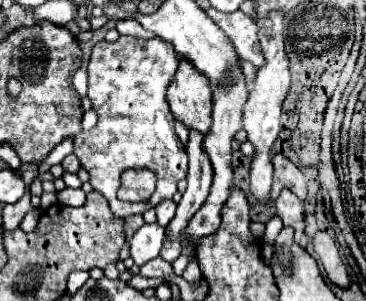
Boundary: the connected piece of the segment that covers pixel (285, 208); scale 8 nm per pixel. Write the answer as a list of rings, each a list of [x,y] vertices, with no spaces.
[[[284,189],[284,193],[280,193],[280,197],[276,199],[276,211],[282,217],[284,225],[294,227],[294,231],[296,231],[294,239],[296,239],[296,243],[300,243],[304,237],[304,227],[306,227],[302,201],[290,189]]]

